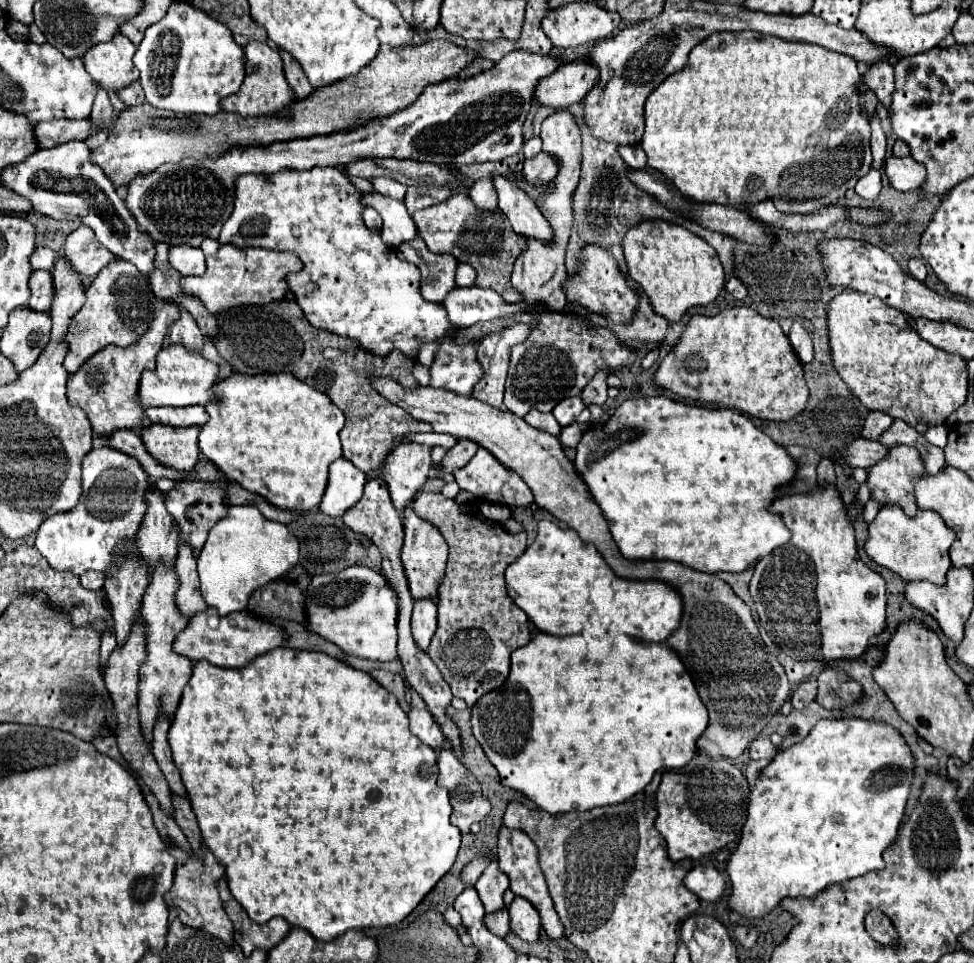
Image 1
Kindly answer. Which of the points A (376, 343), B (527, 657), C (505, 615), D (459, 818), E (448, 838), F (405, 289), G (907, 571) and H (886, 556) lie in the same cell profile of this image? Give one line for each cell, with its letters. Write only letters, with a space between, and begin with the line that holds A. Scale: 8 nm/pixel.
A F
B
C
D
E
G H

